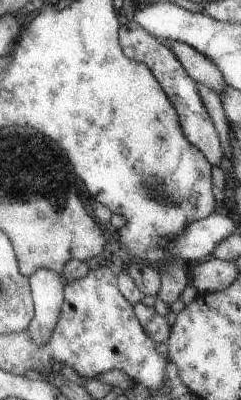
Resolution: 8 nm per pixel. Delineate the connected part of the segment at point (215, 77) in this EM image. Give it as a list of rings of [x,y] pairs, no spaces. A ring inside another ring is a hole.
[[[165,39],[163,41],[167,44],[174,55],[178,56],[179,63],[187,70],[187,75],[191,76],[198,84],[203,83],[207,85],[211,91],[215,91],[217,95],[225,91],[225,79],[221,75],[221,69],[207,57],[201,55],[194,47],[181,43],[181,41],[173,41],[173,39]]]

